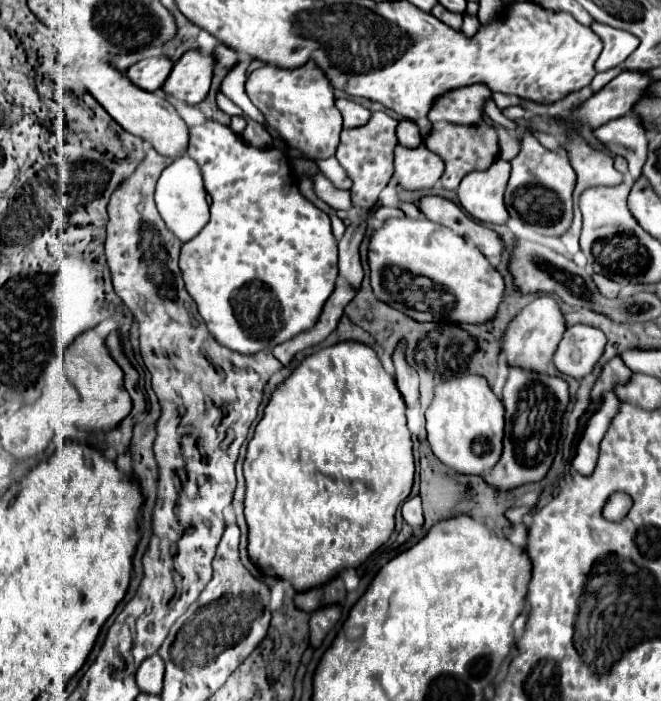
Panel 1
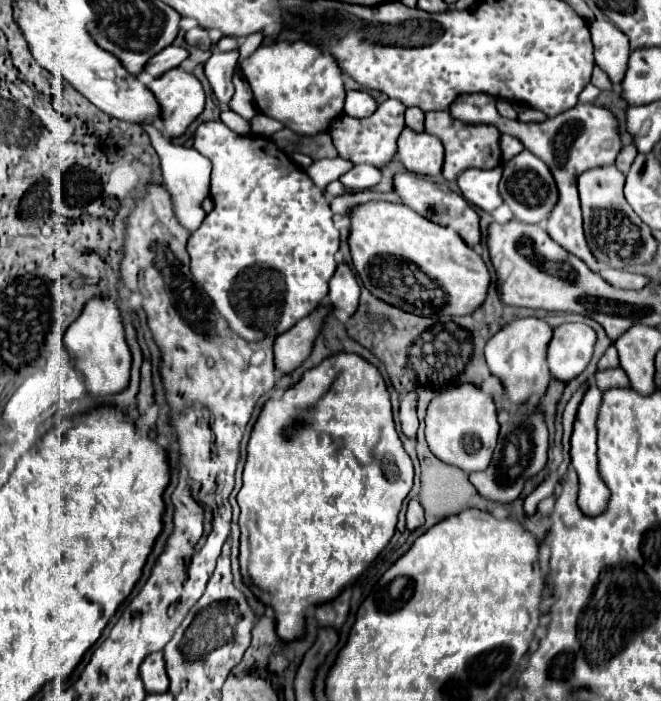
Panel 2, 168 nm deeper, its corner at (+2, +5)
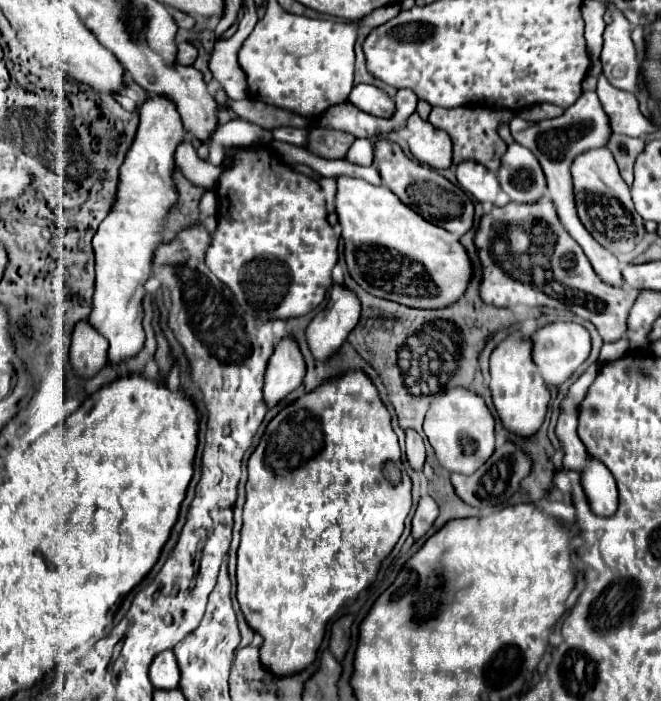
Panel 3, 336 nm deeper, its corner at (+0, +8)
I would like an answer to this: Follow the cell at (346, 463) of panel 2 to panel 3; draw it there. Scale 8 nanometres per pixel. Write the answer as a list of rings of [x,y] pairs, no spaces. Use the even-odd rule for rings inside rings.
[[[352,369],[346,371],[340,377],[326,379],[322,385],[318,385],[308,395],[298,397],[290,405],[286,405],[266,427],[258,447],[252,451],[248,459],[248,483],[246,483],[246,503],[244,503],[244,525],[242,525],[242,539],[238,547],[238,589],[236,597],[244,611],[244,617],[248,625],[252,625],[254,631],[258,631],[264,637],[262,643],[262,663],[274,671],[274,675],[292,675],[294,671],[302,671],[308,667],[318,653],[318,647],[324,639],[326,623],[332,619],[332,615],[348,601],[356,599],[356,595],[366,589],[378,573],[378,567],[382,559],[392,551],[396,541],[400,539],[404,531],[404,519],[412,507],[412,479],[406,473],[402,465],[402,453],[398,445],[398,437],[392,429],[392,415],[388,413],[384,401],[380,399],[380,393],[372,379],[360,371]]]

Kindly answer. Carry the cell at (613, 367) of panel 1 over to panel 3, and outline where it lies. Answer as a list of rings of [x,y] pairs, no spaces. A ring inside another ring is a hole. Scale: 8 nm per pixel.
[[[618,339],[618,341],[612,341],[612,343],[604,343],[602,345],[602,351],[600,351],[600,363],[616,361],[616,359],[624,357],[626,351],[628,351],[626,339]]]

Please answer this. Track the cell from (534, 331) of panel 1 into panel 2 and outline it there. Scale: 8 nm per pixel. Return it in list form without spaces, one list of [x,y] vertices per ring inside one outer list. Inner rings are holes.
[[[518,318],[506,324],[500,332],[496,332],[486,344],[486,362],[490,372],[502,382],[506,388],[508,400],[512,406],[520,406],[528,402],[532,396],[542,398],[548,384],[550,372],[546,366],[546,348],[552,338],[552,328],[540,318]]]

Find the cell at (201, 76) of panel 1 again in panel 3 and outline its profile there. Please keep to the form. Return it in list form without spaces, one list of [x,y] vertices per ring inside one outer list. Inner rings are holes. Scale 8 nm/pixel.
[[[148,95],[148,99],[140,105],[140,127],[136,139],[126,155],[126,161],[120,167],[120,183],[118,183],[118,201],[114,211],[100,223],[92,245],[96,253],[96,285],[92,299],[92,313],[88,315],[88,323],[108,341],[108,363],[122,363],[130,357],[136,357],[144,347],[144,331],[142,331],[142,285],[150,275],[150,255],[154,247],[160,243],[160,227],[162,219],[170,205],[176,203],[176,189],[172,185],[170,173],[174,169],[174,151],[186,139],[188,131],[178,115],[176,103],[164,95]]]

